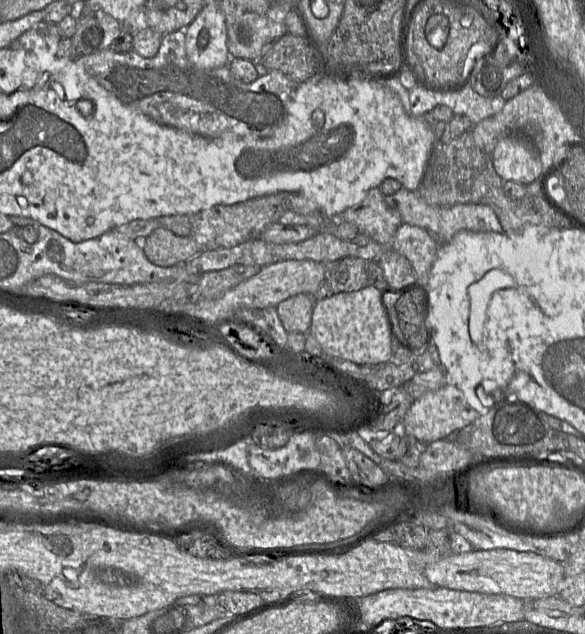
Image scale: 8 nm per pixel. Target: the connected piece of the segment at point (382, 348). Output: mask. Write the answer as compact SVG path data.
M371 284L358 291L316 299L310 332L325 352L359 365L389 362L401 345L391 331L382 302L382 291Z

